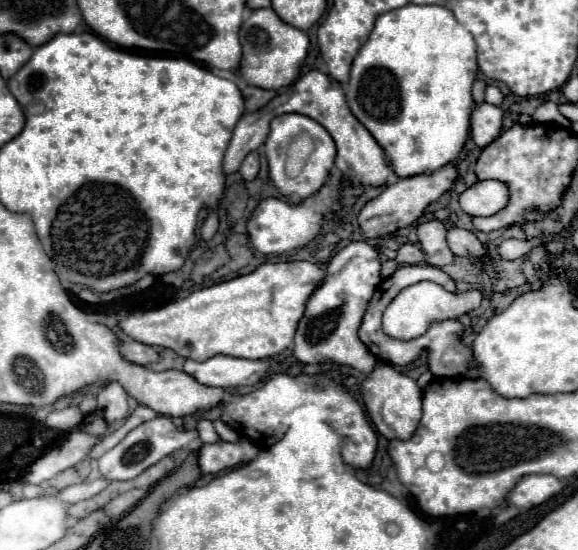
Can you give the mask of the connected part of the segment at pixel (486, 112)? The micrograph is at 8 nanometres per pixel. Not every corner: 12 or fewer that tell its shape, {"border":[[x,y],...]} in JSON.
{"border":[[475,104],[469,120],[473,142],[489,146],[501,134],[503,110]]}

